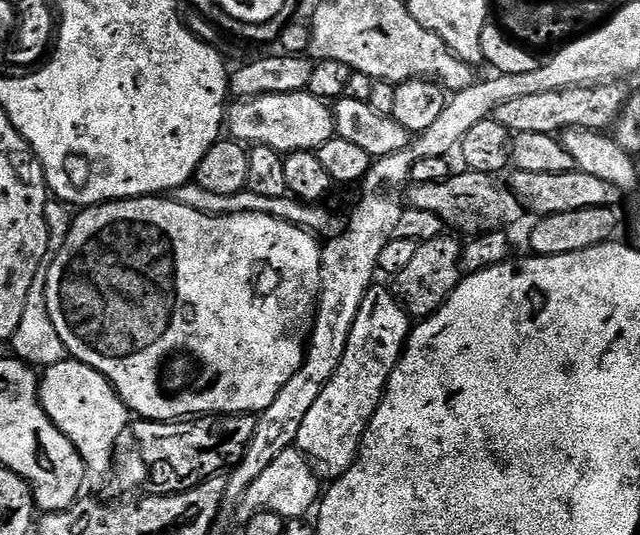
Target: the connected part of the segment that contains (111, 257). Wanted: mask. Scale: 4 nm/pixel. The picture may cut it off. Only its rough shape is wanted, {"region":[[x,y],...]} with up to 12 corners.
{"region":[[171,197],[83,208],[50,321],[133,416],[259,413],[321,244]]}

